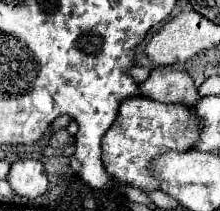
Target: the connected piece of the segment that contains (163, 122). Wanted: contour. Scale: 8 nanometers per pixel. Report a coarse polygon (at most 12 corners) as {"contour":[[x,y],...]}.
{"contour":[[126,98],[102,138],[110,178],[160,190],[156,156],[196,146],[190,106]]}

